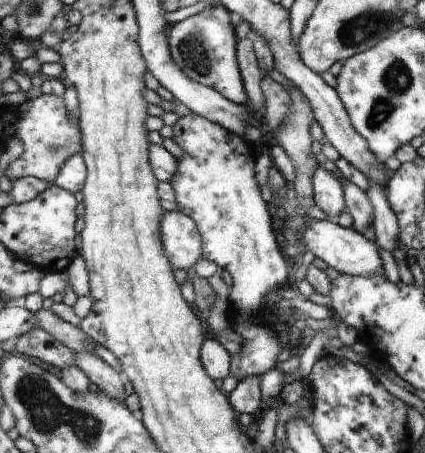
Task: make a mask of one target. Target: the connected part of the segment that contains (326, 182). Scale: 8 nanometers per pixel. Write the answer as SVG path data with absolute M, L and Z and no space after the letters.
M317 166L317 170L313 172L312 190L315 205L327 216L337 218L341 212L346 210L341 182L321 166Z

